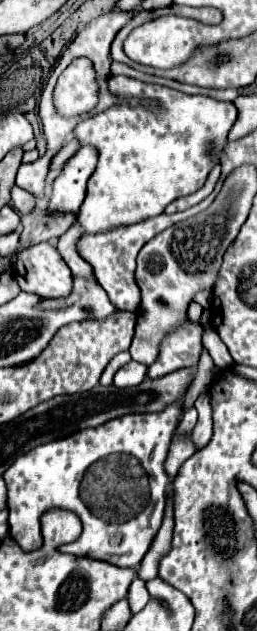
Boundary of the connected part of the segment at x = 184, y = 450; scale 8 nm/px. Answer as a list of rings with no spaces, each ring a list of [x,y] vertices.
[[[187,408],[183,412],[183,420],[179,422],[179,426],[175,430],[175,436],[171,440],[171,446],[169,446],[165,464],[163,464],[169,478],[173,478],[177,474],[177,470],[181,468],[181,464],[195,452],[195,446],[191,446],[191,430],[193,430],[195,422],[197,422],[197,410]]]

